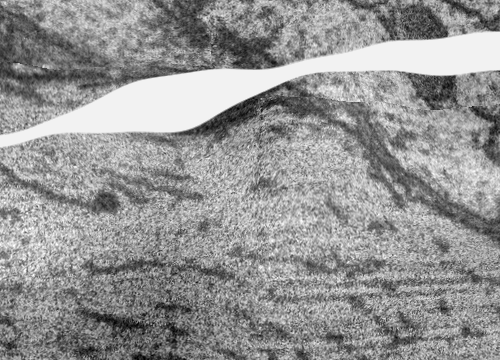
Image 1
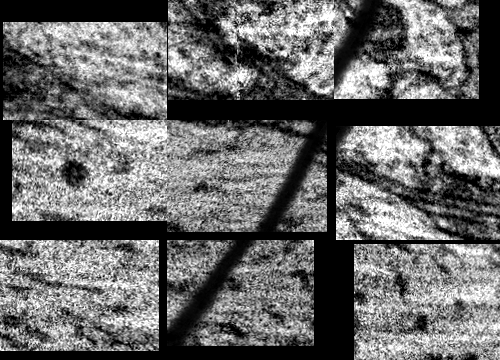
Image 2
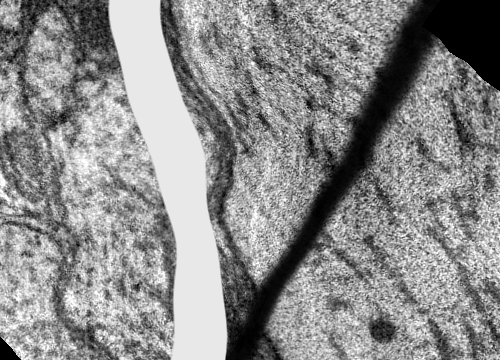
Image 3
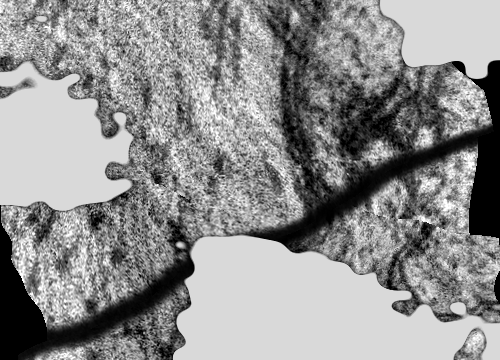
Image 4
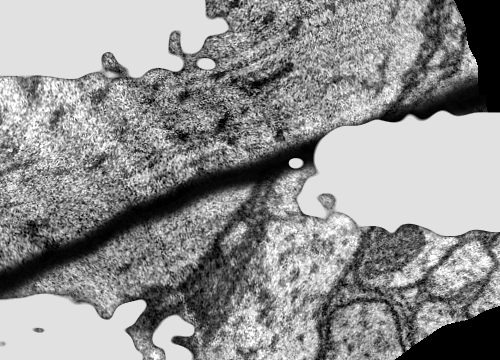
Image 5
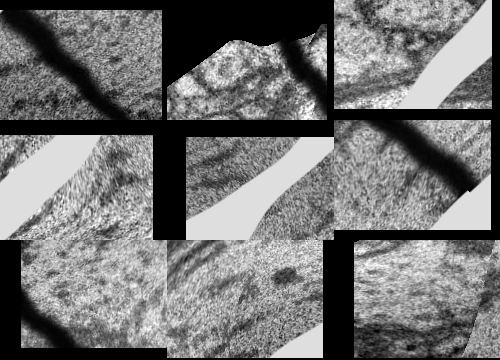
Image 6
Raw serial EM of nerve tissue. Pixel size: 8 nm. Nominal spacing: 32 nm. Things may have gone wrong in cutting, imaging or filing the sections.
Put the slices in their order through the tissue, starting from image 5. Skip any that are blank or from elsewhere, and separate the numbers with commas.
5, 6, 3, 2, 4, 1

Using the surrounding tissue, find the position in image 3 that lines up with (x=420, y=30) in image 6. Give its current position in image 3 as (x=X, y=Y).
(x=75, y=70)

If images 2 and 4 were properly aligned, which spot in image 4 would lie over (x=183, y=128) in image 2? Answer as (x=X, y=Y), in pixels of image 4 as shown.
(x=276, y=115)

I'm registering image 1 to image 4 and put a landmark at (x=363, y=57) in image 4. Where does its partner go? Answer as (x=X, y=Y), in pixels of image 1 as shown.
(x=110, y=4)

